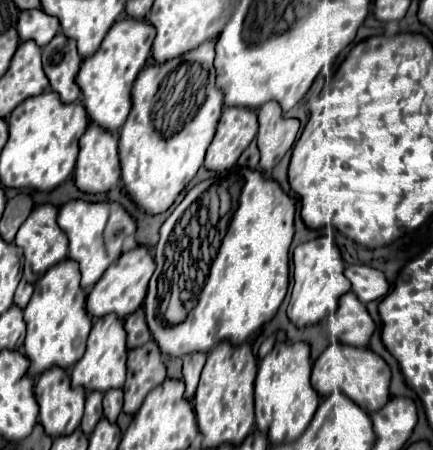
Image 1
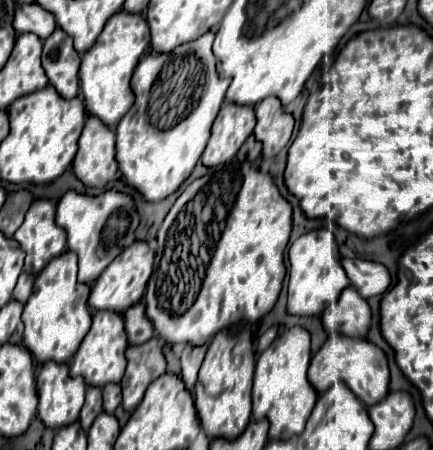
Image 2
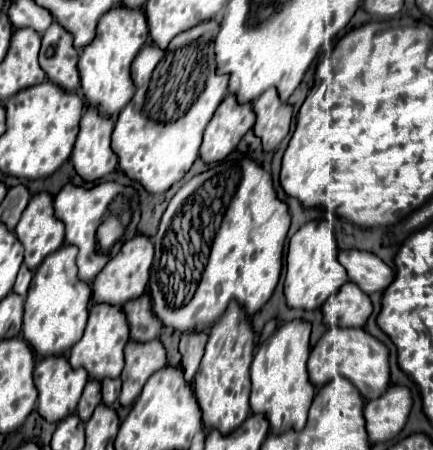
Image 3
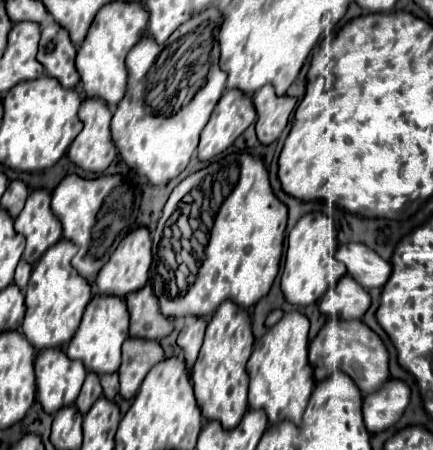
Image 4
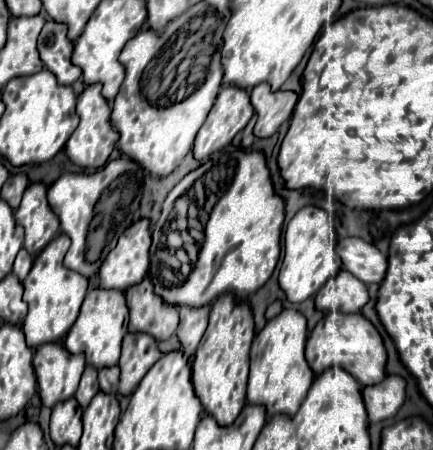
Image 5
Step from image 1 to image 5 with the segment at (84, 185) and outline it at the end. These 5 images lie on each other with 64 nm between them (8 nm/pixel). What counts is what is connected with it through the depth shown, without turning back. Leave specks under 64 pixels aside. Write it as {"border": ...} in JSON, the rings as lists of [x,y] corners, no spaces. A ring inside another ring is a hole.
{"border":[[[88,86],[80,98],[78,98],[78,106],[76,106],[76,114],[80,116],[80,126],[76,128],[76,132],[70,136],[70,140],[66,142],[66,154],[68,158],[82,166],[82,168],[102,168],[110,154],[116,148],[118,142],[118,134],[110,124],[110,106],[106,102],[106,98],[100,94],[100,86]]]}

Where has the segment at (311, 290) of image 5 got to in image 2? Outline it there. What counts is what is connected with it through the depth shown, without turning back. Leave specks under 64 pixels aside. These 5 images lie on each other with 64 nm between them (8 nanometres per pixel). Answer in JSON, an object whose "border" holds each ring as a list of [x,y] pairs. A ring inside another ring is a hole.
{"border":[[[314,230],[298,238],[290,246],[290,284],[288,284],[288,314],[292,316],[320,316],[332,300],[340,296],[350,280],[340,264],[340,252],[330,230]]]}

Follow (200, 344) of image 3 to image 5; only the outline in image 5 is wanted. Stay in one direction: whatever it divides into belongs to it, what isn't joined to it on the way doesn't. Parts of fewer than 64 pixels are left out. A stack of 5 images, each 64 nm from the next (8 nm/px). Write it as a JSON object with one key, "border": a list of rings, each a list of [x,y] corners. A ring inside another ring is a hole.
{"border":[[[180,306],[178,312],[180,312],[180,324],[178,324],[176,336],[184,348],[184,354],[190,358],[190,356],[194,356],[194,352],[200,344],[200,338],[206,330],[210,308],[208,306],[202,306],[202,308]]]}

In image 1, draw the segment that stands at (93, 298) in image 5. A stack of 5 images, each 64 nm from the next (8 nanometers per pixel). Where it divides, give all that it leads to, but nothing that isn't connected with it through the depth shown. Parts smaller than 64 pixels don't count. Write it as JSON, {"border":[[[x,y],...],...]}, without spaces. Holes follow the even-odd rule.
{"border":[[[104,316],[94,320],[92,332],[88,336],[86,354],[70,370],[72,386],[84,388],[84,392],[108,392],[112,388],[122,388],[126,382],[126,332],[124,324],[116,316]]]}

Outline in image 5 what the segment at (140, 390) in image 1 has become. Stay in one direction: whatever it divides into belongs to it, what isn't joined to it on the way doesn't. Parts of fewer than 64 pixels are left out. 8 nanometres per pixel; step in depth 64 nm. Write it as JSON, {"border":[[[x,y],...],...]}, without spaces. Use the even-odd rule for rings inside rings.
{"border":[[[142,332],[126,334],[122,342],[120,356],[120,394],[130,396],[136,390],[136,384],[144,378],[148,368],[162,356],[158,342]]]}

